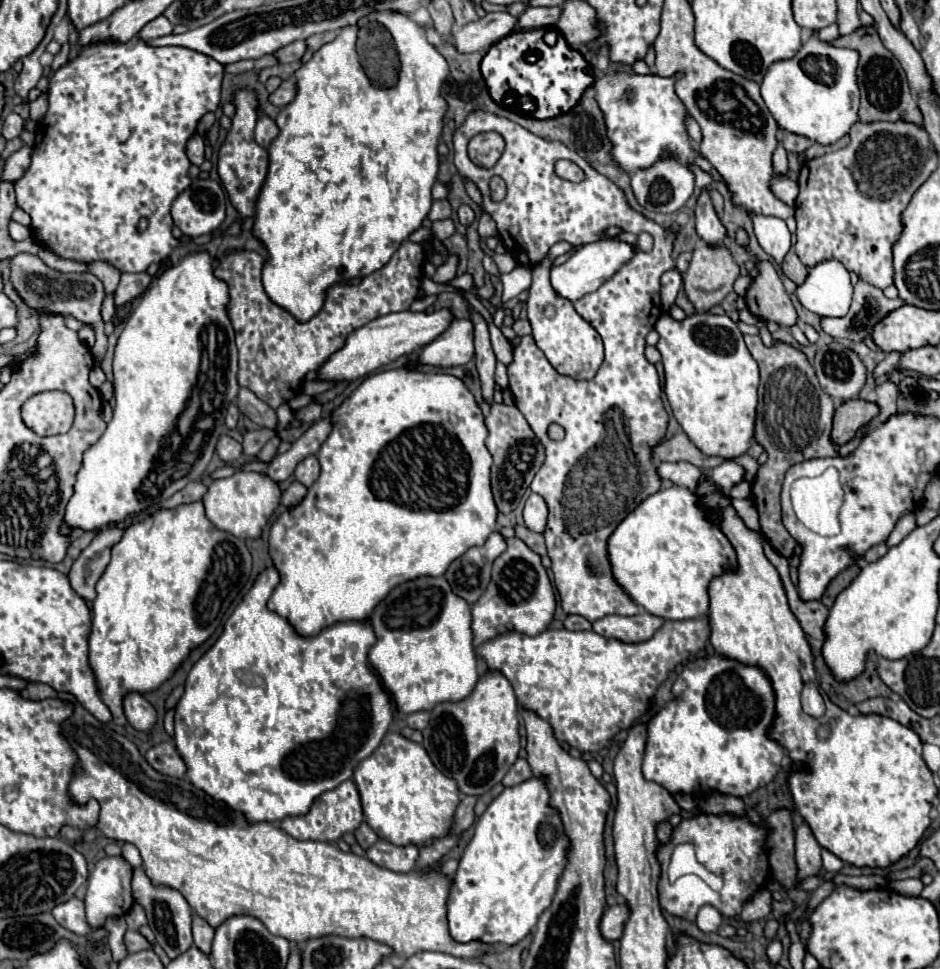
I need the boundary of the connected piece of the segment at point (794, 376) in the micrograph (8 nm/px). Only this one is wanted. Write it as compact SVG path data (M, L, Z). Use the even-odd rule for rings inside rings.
M744 336L746 346L760 366L760 386L758 386L758 408L754 424L754 440L766 450L768 462L758 470L752 484L752 502L760 514L760 524L764 538L774 546L776 552L790 558L796 540L788 534L780 518L780 490L786 470L810 458L838 456L836 446L830 440L834 402L820 388L814 368L810 366L806 354L786 342L774 340L772 346L764 346L760 336Z

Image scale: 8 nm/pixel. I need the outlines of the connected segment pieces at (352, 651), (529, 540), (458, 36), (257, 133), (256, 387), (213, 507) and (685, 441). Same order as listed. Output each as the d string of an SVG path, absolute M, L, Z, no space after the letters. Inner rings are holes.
M274 566L266 568L264 572L260 572L260 576L256 578L254 586L248 590L248 594L242 598L242 602L234 608L232 616L226 620L224 630L220 634L220 638L204 652L204 656L192 666L188 678L186 678L186 686L184 686L184 694L180 698L180 702L176 704L176 716L174 716L174 742L176 748L180 752L180 756L184 758L186 766L188 766L188 778L190 782L204 790L208 796L212 796L214 800L222 800L226 802L230 808L244 812L246 818L250 822L278 822L286 816L302 816L310 810L312 802L326 790L332 790L336 786L340 786L344 780L352 778L354 768L368 758L378 744L382 742L384 734L388 732L388 726L392 722L392 698L388 694L388 690L382 686L380 678L372 672L370 664L368 664L368 650L370 646L376 642L374 630L370 626L370 618L366 620L346 620L346 622L336 622L330 628L320 630L316 636L300 636L286 618L278 616L276 612L270 612L266 608L266 602L272 594L272 590L278 584L278 570ZM242 674L254 674L254 680L250 682L242 682Z
M516 526L516 536L518 536L528 548L532 548L536 554L540 554L540 556L546 554L546 546L544 546L544 536L542 536L542 534L536 534L536 532L528 530L526 526Z
M492 12L476 22L470 22L454 30L454 44L460 52L476 52L490 48L494 42L502 40L516 28L518 18L508 12Z
M260 116L256 122L256 130L254 130L254 138L262 148L268 148L270 142L278 136L278 126L270 116Z
M402 242L394 258L382 270L368 274L360 284L334 284L326 290L322 310L308 322L298 322L290 312L270 302L262 286L262 266L266 258L258 252L232 252L220 260L214 276L228 284L230 302L226 304L228 318L236 332L238 346L238 384L250 388L268 406L278 408L300 392L306 372L316 370L324 360L344 346L344 340L356 328L390 312L408 310L416 300L422 284L422 266L426 260L424 244Z
M240 470L228 478L214 480L208 486L208 492L202 500L206 506L206 516L216 528L246 540L246 538L258 538L262 534L264 526L268 524L268 518L274 514L274 510L280 504L280 496L282 490L278 482L274 482L268 474Z
M678 432L672 440L666 440L654 448L654 460L656 462L692 462L700 470L712 470L714 466L722 464L724 458L718 456L706 456L702 454L684 432Z

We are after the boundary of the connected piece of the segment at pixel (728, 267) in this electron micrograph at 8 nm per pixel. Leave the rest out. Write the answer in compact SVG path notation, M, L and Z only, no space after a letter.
M702 244L702 246L698 246L692 252L690 268L684 274L684 290L686 290L686 296L690 298L690 302L694 304L694 308L698 312L710 310L712 306L720 304L724 300L724 296L732 290L732 284L738 278L738 274L740 274L740 268L738 268L738 264L734 262L730 250L724 244L718 244L718 246Z

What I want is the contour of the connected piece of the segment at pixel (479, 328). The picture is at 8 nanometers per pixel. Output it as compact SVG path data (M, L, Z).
M474 312L472 314L472 322L474 322L474 344L476 344L476 368L480 374L480 384L482 384L482 398L484 402L492 404L494 398L494 370L496 370L496 356L492 352L490 346L490 334L488 334L488 326L484 322L484 318Z

